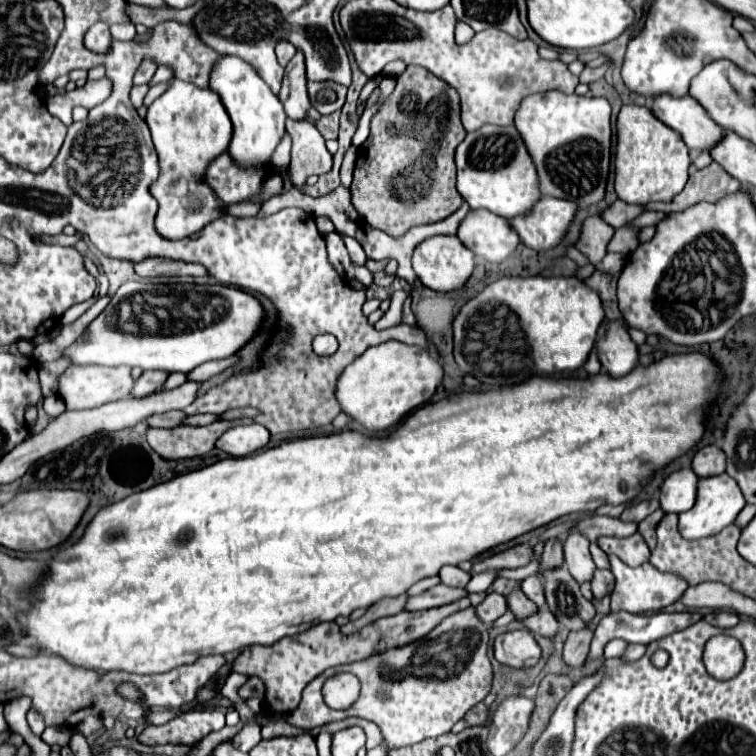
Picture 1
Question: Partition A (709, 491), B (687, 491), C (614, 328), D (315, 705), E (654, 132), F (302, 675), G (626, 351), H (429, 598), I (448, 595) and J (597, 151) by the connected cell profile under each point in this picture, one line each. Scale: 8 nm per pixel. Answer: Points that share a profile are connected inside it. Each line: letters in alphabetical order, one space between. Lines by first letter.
A
B
C G
D
E
F
H I
J

